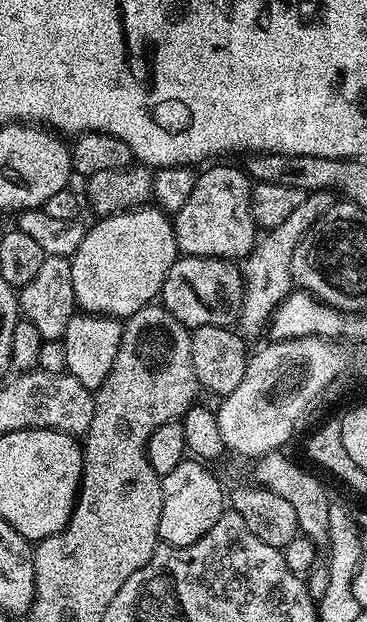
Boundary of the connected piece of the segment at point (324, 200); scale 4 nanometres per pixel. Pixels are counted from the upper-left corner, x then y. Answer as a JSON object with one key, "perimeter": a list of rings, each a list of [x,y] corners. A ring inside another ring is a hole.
{"perimeter":[[[329,189],[308,193],[304,196],[302,203],[285,218],[285,223],[281,223],[281,227],[266,230],[256,240],[254,251],[245,258],[241,265],[243,306],[239,312],[237,325],[244,334],[259,333],[262,329],[264,332],[270,326],[271,316],[274,315],[275,309],[293,291],[291,260],[297,243],[301,243],[308,229],[315,226],[317,219],[321,219],[321,215],[325,215],[325,211],[329,211],[329,207],[333,207],[336,200],[336,194]]]}

